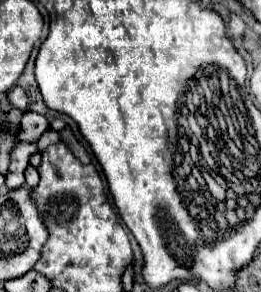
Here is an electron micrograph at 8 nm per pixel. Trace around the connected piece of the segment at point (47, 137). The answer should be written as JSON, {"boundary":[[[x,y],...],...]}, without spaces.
{"boundary":[[[49,129],[49,131],[47,131],[47,133],[43,133],[43,135],[41,135],[41,139],[37,141],[37,149],[39,149],[39,151],[45,151],[49,145],[59,143],[59,141],[61,141],[61,135],[59,135],[57,131]]]}

